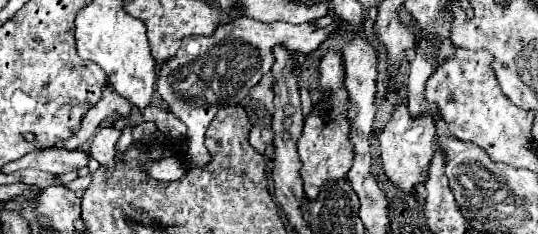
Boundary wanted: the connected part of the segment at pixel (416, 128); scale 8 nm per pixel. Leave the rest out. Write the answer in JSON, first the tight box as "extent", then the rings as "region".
{"extent":[380,106,436,194],"region":[[[396,106],[388,126],[380,134],[380,148],[382,148],[382,164],[386,178],[406,194],[412,194],[418,184],[428,180],[428,168],[434,154],[434,136],[436,126],[432,116],[420,116],[418,120],[410,120],[406,106]]]}

